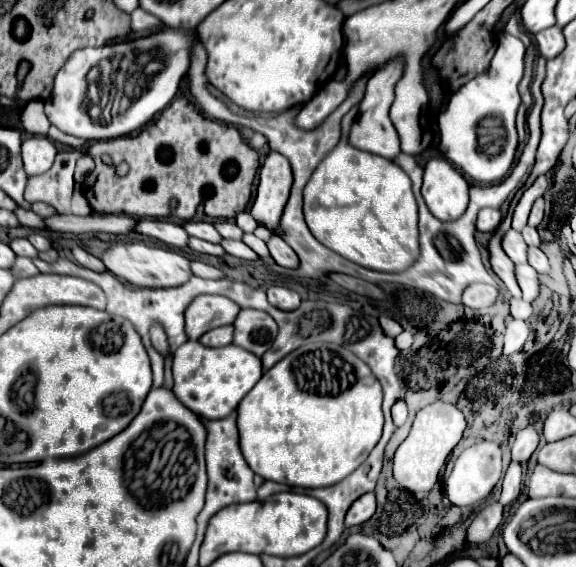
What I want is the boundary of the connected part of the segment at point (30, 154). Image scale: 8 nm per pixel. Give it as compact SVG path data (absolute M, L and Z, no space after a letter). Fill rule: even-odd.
M42 135L26 137L22 143L22 159L24 159L26 175L46 173L52 167L56 153L58 149L48 137L42 137Z

